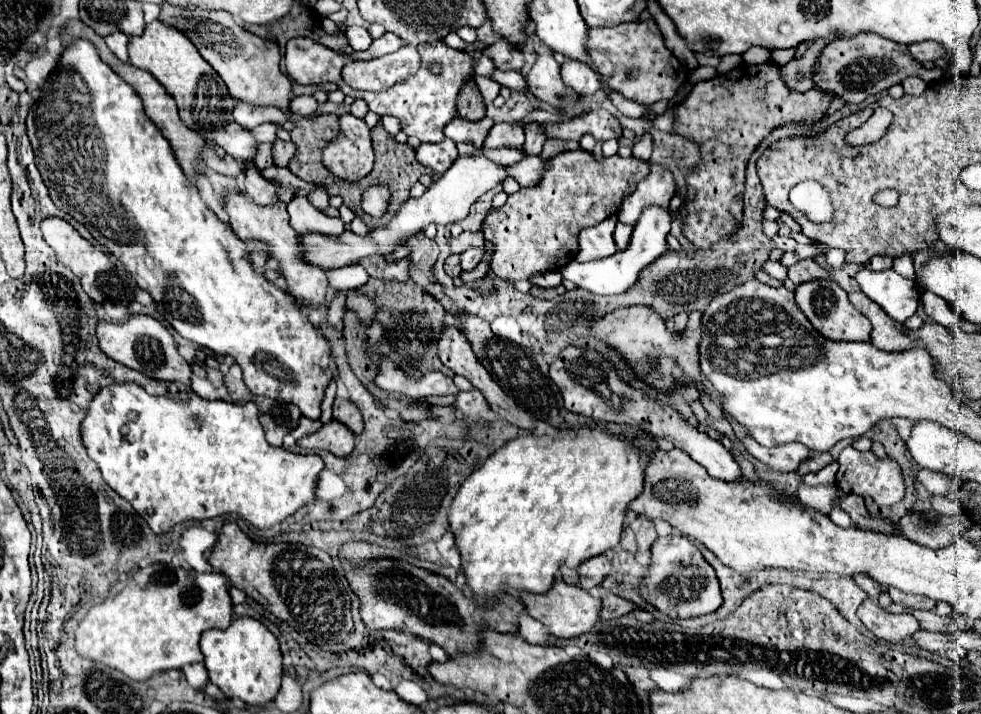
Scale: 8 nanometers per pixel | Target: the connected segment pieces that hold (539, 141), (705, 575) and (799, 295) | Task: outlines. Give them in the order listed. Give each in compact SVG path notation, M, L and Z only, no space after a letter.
M532 122L524 128L524 134L526 134L524 150L526 150L526 154L540 154L542 146L546 142L546 134L542 130L544 130L544 124L540 124L540 122Z
M660 536L652 544L652 566L646 572L646 584L642 588L646 598L672 618L692 618L714 612L722 604L718 578L714 568L702 558L700 550L682 536Z
M810 280L796 286L796 302L822 336L830 340L850 340L850 342L870 340L870 328L872 328L870 320L850 304L848 294L834 280Z

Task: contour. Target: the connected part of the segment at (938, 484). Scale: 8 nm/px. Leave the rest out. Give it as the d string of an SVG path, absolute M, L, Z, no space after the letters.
M922 468L918 474L916 474L916 480L926 486L928 492L932 494L946 494L946 492L954 492L956 488L964 486L962 480L958 478L950 478L946 474L940 474L940 472L932 472L932 470L926 470Z

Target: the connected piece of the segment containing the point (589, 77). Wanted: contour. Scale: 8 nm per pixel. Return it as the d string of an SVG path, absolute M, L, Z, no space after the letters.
M568 60L562 64L562 80L580 96L592 96L600 88L598 74L588 64L576 60Z

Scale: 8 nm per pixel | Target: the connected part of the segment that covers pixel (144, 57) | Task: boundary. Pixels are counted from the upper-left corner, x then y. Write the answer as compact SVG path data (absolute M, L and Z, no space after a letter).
M154 20L144 28L142 36L130 38L128 56L132 66L148 70L168 90L168 94L174 96L178 114L186 126L194 130L212 130L222 128L230 122L236 100L220 92L220 88L226 88L226 84L222 84L222 78L214 72L214 68L210 68L210 64L206 64L206 60L202 60L202 56L198 56L196 46L176 28Z

